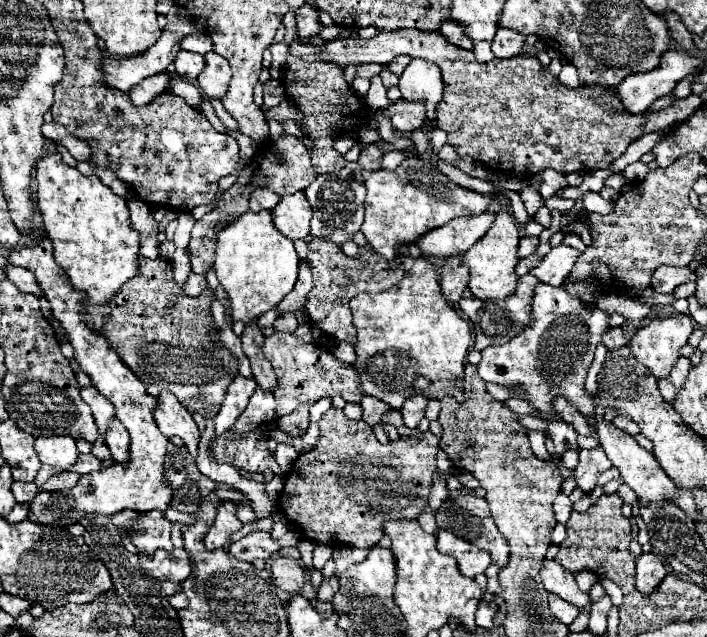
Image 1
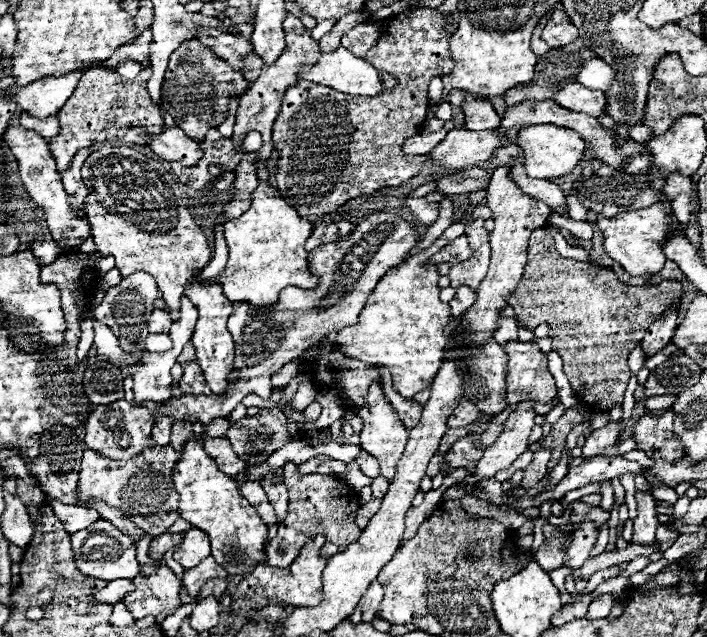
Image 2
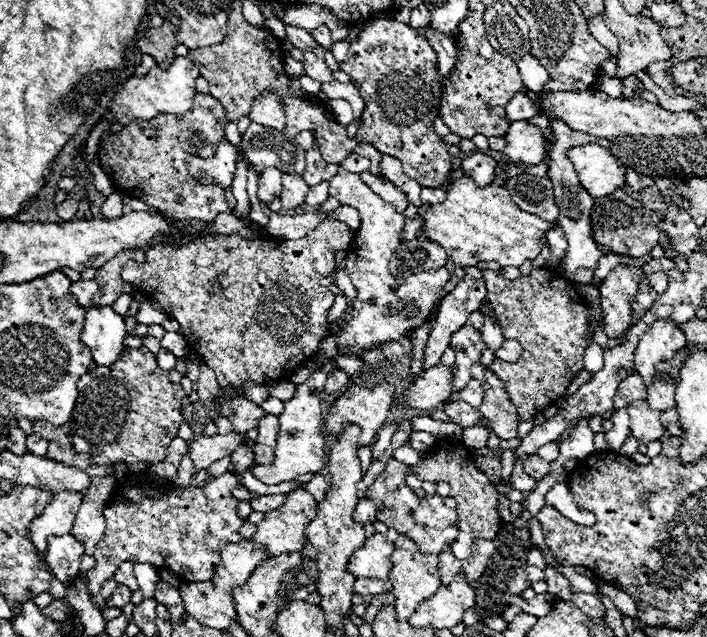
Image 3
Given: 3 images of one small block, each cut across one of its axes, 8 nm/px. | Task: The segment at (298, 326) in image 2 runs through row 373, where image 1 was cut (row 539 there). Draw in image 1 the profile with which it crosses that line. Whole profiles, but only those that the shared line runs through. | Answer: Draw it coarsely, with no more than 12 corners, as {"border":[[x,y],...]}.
{"border":[[248,534],[230,544],[244,562],[270,560],[280,542],[270,534]]}

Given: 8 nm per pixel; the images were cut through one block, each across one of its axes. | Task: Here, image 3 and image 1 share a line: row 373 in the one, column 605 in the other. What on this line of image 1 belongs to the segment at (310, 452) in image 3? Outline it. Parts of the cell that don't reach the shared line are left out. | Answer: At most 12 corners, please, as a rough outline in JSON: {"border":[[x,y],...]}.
{"border":[[538,284],[530,324],[482,350],[484,382],[522,388],[556,454],[578,432],[564,396],[596,418],[584,388],[608,314]]}

